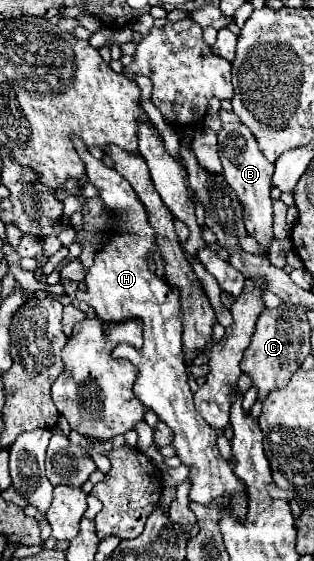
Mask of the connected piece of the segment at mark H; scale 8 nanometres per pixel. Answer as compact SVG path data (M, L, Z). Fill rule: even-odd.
M71 137L75 151L87 165L87 181L95 185L105 209L113 219L117 219L117 231L109 235L109 243L97 251L93 267L87 269L85 275L85 291L77 289L77 297L87 301L101 321L123 321L137 317L143 321L143 347L135 349L131 345L117 345L113 349L113 357L125 357L139 369L139 379L135 381L135 395L137 399L153 409L163 423L167 423L173 433L173 447L181 461L193 467L191 481L193 489L189 499L201 505L209 505L217 501L219 505L229 501L233 513L243 519L247 505L245 505L245 485L235 475L231 463L219 455L217 449L217 431L201 419L193 405L193 393L189 389L189 373L183 357L183 343L181 343L181 307L179 295L173 291L159 275L151 273L145 261L147 251L153 247L153 229L147 223L147 213L143 203L137 199L131 185L111 167L107 167L101 159L95 159L85 143L77 137Z

